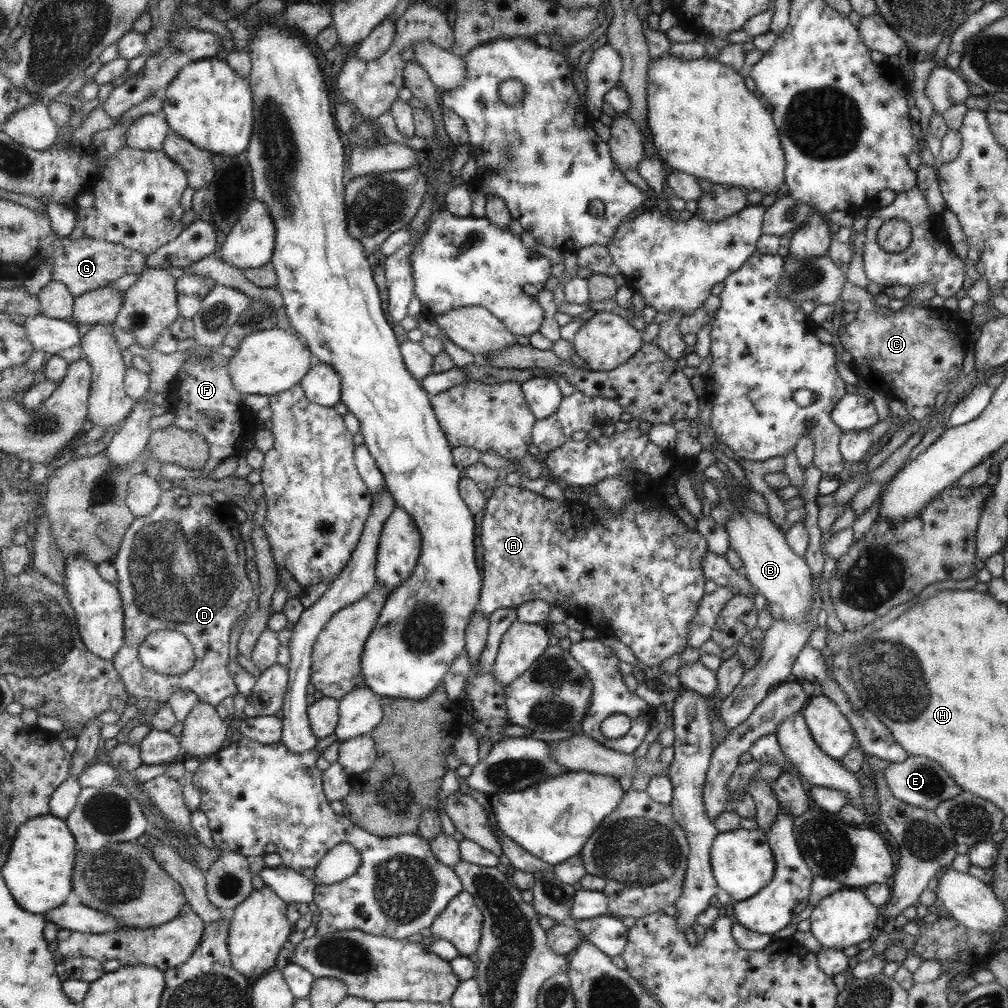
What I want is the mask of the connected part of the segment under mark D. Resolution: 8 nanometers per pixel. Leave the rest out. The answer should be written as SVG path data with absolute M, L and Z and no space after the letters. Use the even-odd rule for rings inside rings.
M174 483L171 489L163 492L154 513L136 518L127 530L121 549L112 561L118 575L117 585L126 618L126 643L115 657L114 665L122 674L133 699L149 698L150 701L167 702L175 692L193 691L201 702L217 706L227 696L234 697L240 693L230 672L231 632L237 618L246 614L245 610L249 608L251 600L258 596L258 592L247 576L247 554L239 525L227 504L216 502L209 494L197 494ZM185 495L191 498L188 507L178 503ZM161 630L182 632L194 645L197 660L190 671L174 677L147 669L143 664L140 659L141 645L151 633Z

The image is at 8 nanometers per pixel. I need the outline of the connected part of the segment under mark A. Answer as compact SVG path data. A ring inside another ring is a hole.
M499 483L499 487L489 492L487 508L481 524L481 541L484 548L484 568L481 596L477 610L486 615L491 615L499 609L518 609L528 600L546 600L553 606L562 608L567 616L576 618L583 623L587 631L601 636L603 639L616 636L624 642L638 658L640 666L647 672L653 673L665 658L678 654L687 648L689 642L690 623L693 622L699 603L703 598L703 584L706 577L703 574L702 558L708 551L706 540L696 530L689 530L667 507L654 506L651 498L635 493L631 500L619 512L612 513L610 508L601 500L598 508L591 508L591 504L581 503L578 500L568 502L552 500L531 491L531 488L512 487L511 484Z

